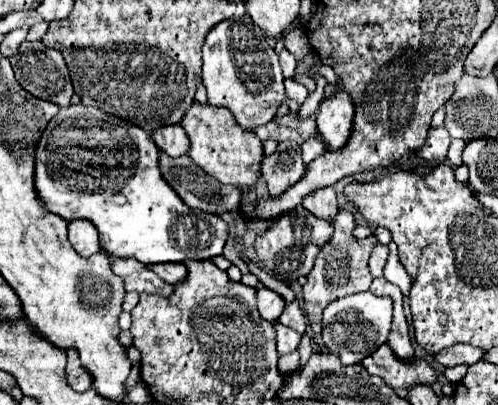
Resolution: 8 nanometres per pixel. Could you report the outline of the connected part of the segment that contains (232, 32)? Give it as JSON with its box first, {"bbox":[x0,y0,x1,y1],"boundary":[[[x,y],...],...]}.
{"bbox":[203,16,285,130],"boundary":[[[239,16],[215,24],[205,36],[203,84],[207,88],[207,102],[229,108],[245,130],[253,130],[273,120],[279,104],[285,100],[279,54],[267,44],[267,36],[257,24]]]}

